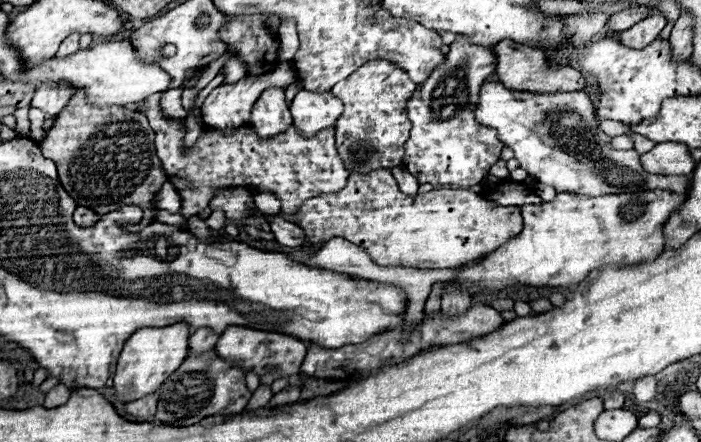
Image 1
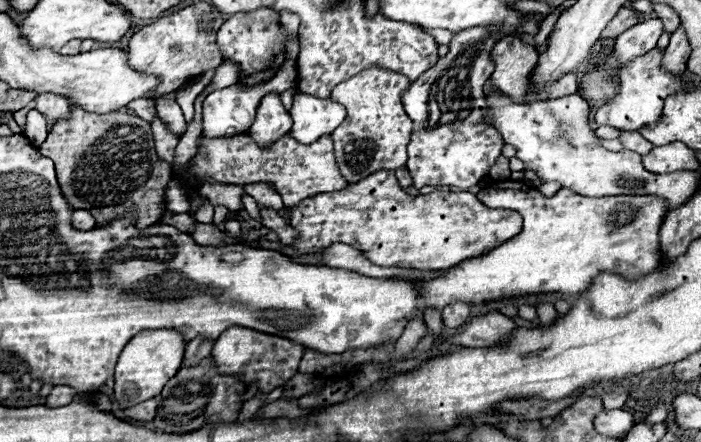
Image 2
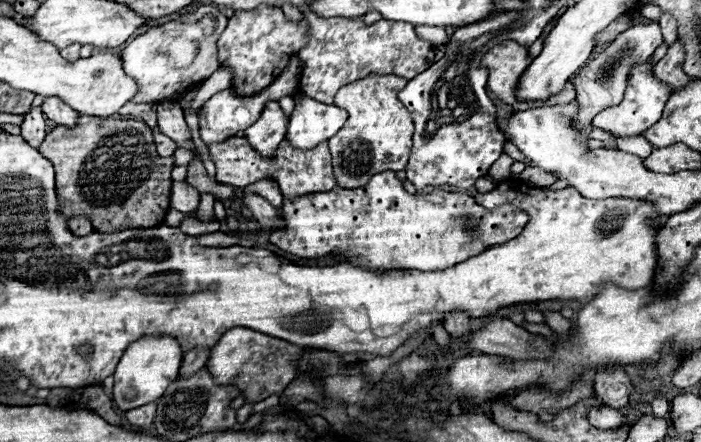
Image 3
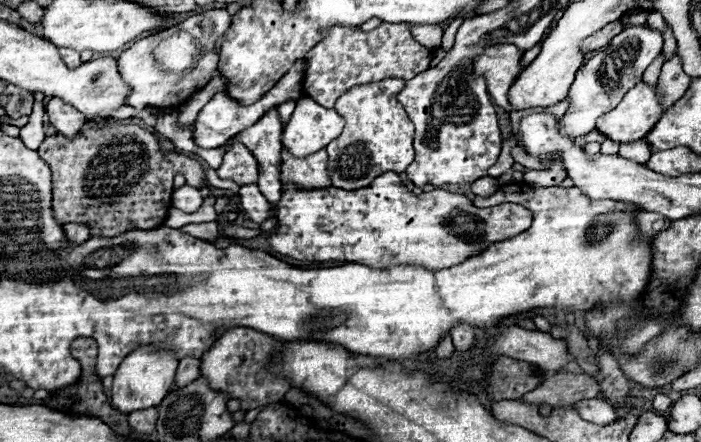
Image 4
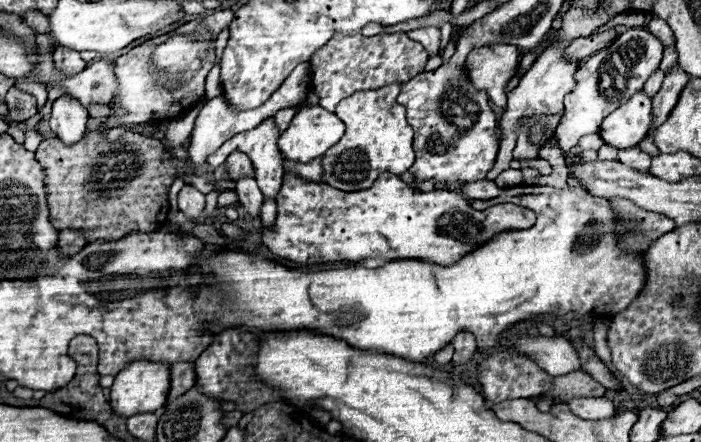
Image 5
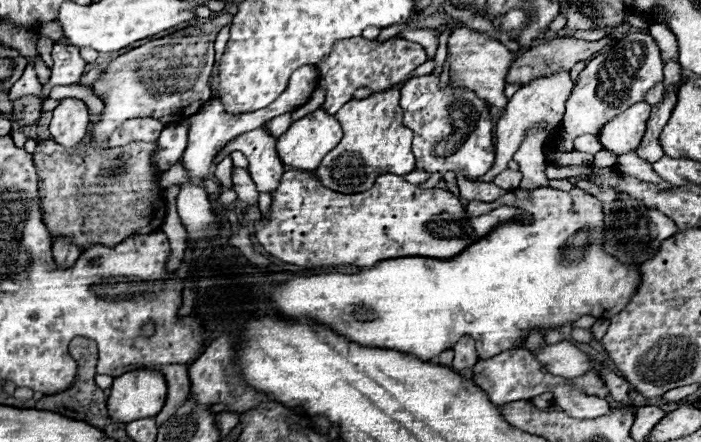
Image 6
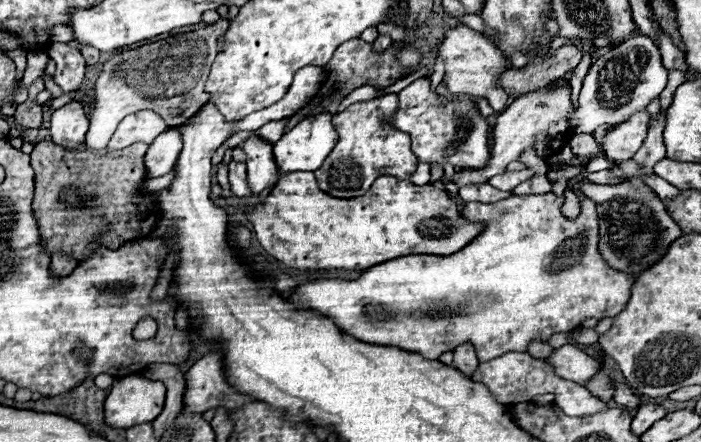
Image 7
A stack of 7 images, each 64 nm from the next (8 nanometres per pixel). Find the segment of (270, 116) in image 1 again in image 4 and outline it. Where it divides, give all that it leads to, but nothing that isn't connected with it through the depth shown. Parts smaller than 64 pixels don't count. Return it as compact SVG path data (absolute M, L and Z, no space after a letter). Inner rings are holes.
M268 110L254 126L248 130L236 134L236 142L242 142L248 146L248 150L258 158L262 164L264 178L258 178L258 188L266 196L270 204L278 204L282 196L282 184L278 182L278 162L280 162L280 150L282 150L282 128L278 110Z

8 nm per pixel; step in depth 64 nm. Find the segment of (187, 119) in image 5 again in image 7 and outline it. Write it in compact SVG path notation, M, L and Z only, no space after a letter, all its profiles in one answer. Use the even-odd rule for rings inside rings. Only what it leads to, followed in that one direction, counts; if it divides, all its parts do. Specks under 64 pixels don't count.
M170 128L170 132L158 136L148 152L146 152L146 168L148 168L148 176L150 178L158 178L168 174L182 150L182 134L180 128Z

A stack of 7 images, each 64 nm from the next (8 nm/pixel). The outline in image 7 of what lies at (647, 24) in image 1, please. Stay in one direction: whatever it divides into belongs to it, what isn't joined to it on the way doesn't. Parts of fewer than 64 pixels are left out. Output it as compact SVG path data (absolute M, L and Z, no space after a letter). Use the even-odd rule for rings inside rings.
M634 36L628 38L626 42L614 46L608 54L596 58L590 66L590 70L586 72L584 80L582 80L582 90L578 96L578 106L572 108L570 116L568 116L568 124L570 124L570 134L592 134L598 126L602 124L618 124L622 122L622 118L628 118L630 114L634 114L634 110L644 110L652 98L656 98L664 86L666 86L666 74L668 70L662 66L662 58L658 52L658 46L654 44L652 38L648 36Z

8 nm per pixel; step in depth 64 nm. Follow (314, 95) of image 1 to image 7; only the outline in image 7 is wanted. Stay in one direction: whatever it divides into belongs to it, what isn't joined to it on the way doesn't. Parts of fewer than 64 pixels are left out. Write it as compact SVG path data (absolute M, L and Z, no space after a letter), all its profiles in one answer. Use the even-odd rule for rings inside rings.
M322 112L316 116L304 118L292 130L288 130L274 144L274 156L276 156L278 168L282 174L286 174L286 172L314 172L314 170L318 170L318 166L322 166L326 156L334 150L336 142L338 142L338 132L332 124L332 116Z

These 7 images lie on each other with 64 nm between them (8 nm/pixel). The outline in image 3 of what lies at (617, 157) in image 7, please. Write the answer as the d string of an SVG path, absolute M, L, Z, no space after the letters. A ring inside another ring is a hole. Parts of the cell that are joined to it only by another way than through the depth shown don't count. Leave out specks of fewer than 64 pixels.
M648 58L646 62L634 66L628 74L628 86L624 92L624 100L618 106L610 106L606 110L602 110L600 114L594 116L592 124L596 128L608 130L614 136L622 136L622 134L642 134L644 130L648 130L654 122L658 122L662 118L662 110L664 104L668 100L668 96L672 88L668 84L664 84L662 80L658 80L652 72L652 58Z

